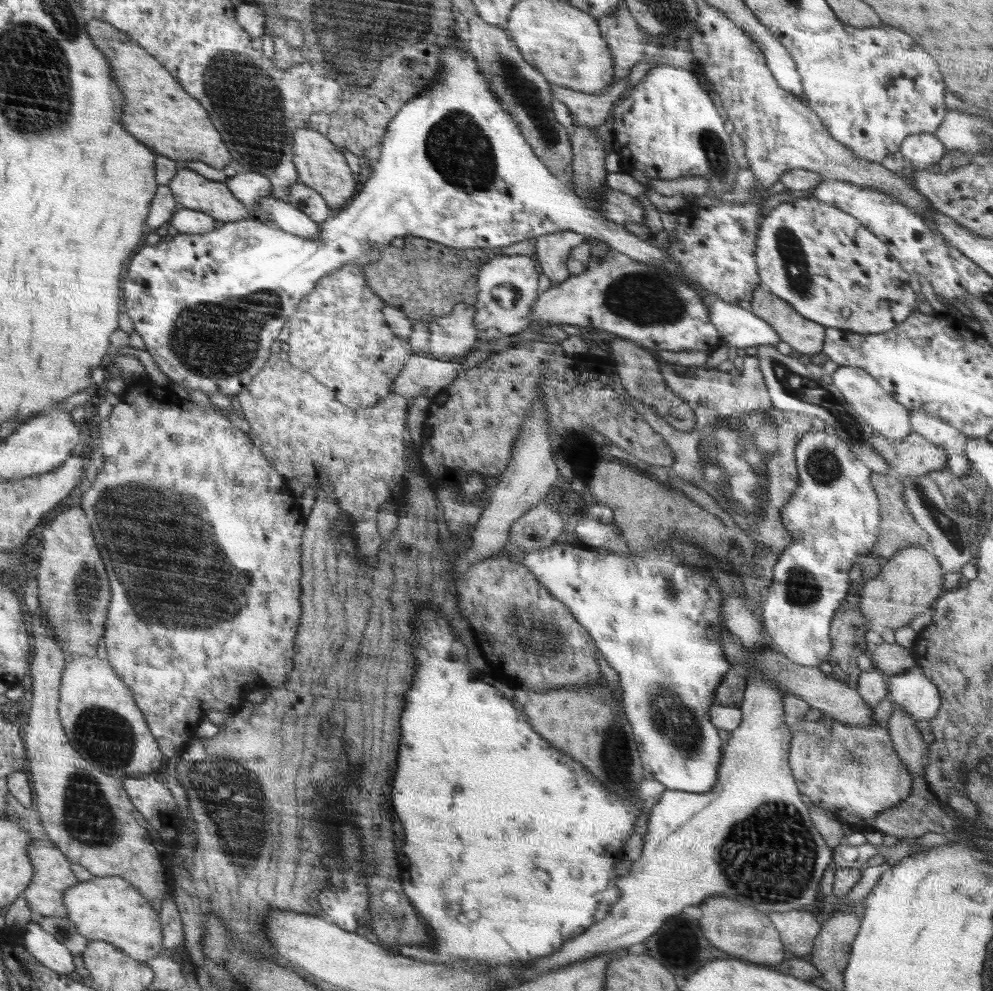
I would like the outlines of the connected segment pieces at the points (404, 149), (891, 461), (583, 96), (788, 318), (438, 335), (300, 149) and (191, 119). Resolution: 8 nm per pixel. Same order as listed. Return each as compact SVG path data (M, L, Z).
M458 32L458 38L452 46L448 46L442 55L443 69L440 72L440 82L432 85L426 93L420 93L419 96L406 102L403 108L399 110L397 116L390 122L390 128L384 137L382 144L382 155L374 162L372 173L368 177L363 177L360 194L352 199L350 206L346 210L340 210L336 216L331 214L324 224L319 223L322 228L317 238L300 238L296 234L288 234L288 231L280 230L280 227L265 222L260 216L244 217L237 221L224 223L222 227L216 228L212 232L206 234L188 234L179 233L173 236L170 241L159 241L155 245L145 244L140 247L140 252L131 260L131 266L124 275L123 292L125 312L132 320L133 328L136 334L139 334L144 340L148 354L152 356L152 360L158 365L158 370L162 374L166 374L171 380L171 387L182 393L192 388L196 388L211 394L226 394L235 397L251 384L260 372L262 372L266 364L266 358L270 356L270 346L276 340L276 336L280 334L284 322L288 320L288 316L294 315L300 304L300 300L306 298L308 294L314 290L316 284L327 276L328 273L334 273L335 270L343 268L344 265L350 263L358 263L370 265L380 258L380 250L390 245L391 240L398 236L420 236L420 238L428 238L452 248L500 248L500 246L508 246L516 244L520 240L529 240L530 238L538 238L548 233L562 233L564 231L576 231L583 234L586 238L597 238L599 241L610 245L612 249L618 250L622 255L630 255L632 259L638 259L640 262L651 263L651 266L659 266L663 270L677 276L683 276L681 268L669 257L668 253L660 250L656 244L650 240L644 241L636 237L620 225L612 222L611 219L604 217L600 212L592 210L586 203L577 196L568 186L550 171L550 168L538 157L534 156L534 151L527 140L524 139L522 131L515 118L508 114L499 102L499 99L491 93L488 87L487 79L480 74L480 69L475 58L468 52L468 44L462 38L462 34Z
M874 432L869 441L875 451L885 458L889 468L894 469L901 477L909 474L922 476L946 468L949 454L920 434L911 432L901 441L891 441Z
M628 78L620 79L611 88L601 94L576 92L556 85L556 100L563 102L573 114L575 124L583 127L596 127L605 122L613 103L628 86Z
M759 287L752 297L752 314L763 318L780 337L800 354L822 352L825 326L804 318L784 299L772 294L772 291Z
M460 303L452 312L432 318L427 324L428 356L439 359L464 359L473 349L478 338L473 305Z
M307 125L295 132L295 163L300 180L306 186L316 189L330 208L340 208L354 196L356 180L346 166L344 156L332 144L331 139L326 140L326 136L315 127Z
M88 19L87 31L112 66L113 78L123 88L126 101L123 102L122 122L128 122L127 130L136 134L140 142L148 142L158 156L163 155L183 164L200 161L223 169L234 161L227 144L208 118L207 111L183 90L182 84L155 56L143 50L130 35L117 30L112 24L99 19Z

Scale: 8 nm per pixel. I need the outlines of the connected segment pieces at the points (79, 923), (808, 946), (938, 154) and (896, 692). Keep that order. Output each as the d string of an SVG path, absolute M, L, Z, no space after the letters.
M95 877L79 882L63 894L63 901L68 911L66 917L88 940L112 943L143 963L159 956L163 947L163 923L148 900L128 879Z
M789 910L785 913L771 912L772 924L788 952L802 957L813 949L813 940L821 932L821 924L808 911Z
M934 133L910 135L902 142L899 152L905 161L918 169L929 170L934 163L946 154L944 144L934 136Z
M915 666L901 675L887 677L887 696L897 706L909 714L914 720L930 720L936 716L941 705L941 698L935 684L930 682L929 677L923 675L923 671Z

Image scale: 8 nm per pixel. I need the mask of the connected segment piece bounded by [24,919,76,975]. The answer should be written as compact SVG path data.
M36 920L24 928L24 942L32 956L35 956L43 966L56 971L60 975L70 975L76 971L74 968L75 958L70 951L57 941L51 934L42 930Z

